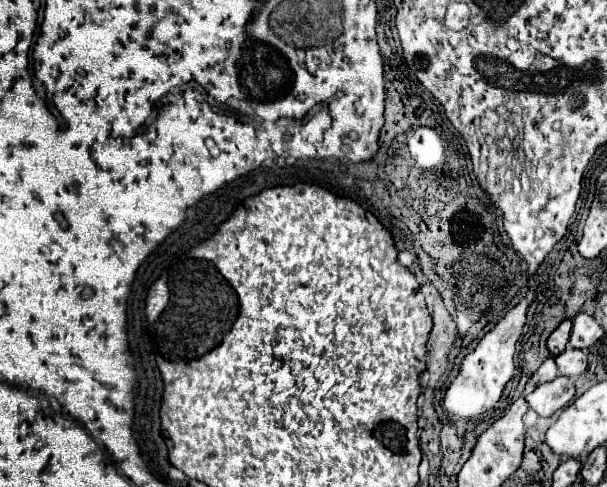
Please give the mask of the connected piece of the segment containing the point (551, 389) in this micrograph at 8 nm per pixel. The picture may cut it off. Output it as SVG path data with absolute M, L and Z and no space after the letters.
M555 377L549 383L541 383L531 395L527 395L527 405L541 417L551 417L555 411L567 407L575 395L575 385L569 377Z

